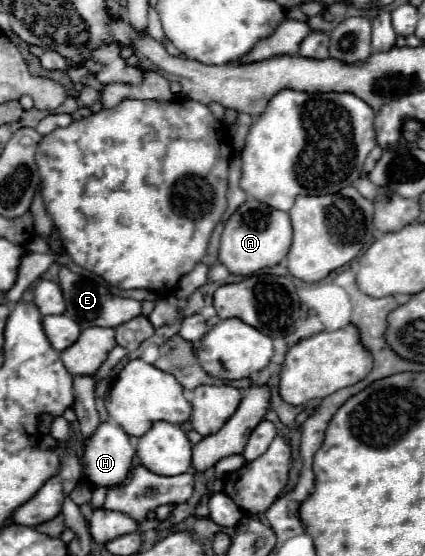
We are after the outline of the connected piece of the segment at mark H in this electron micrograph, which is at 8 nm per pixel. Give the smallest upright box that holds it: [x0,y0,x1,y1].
[84,422,136,486]

